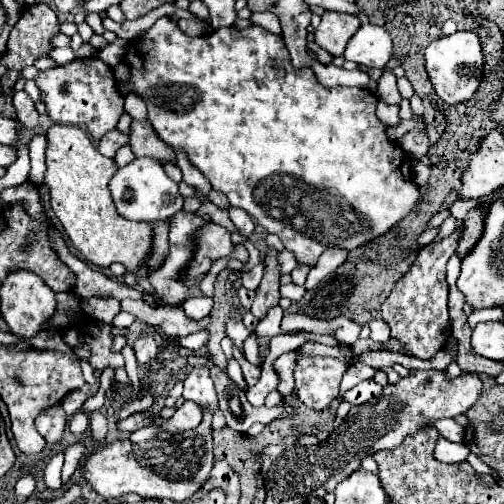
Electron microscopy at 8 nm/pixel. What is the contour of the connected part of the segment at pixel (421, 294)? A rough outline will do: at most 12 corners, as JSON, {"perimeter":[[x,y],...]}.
{"perimeter":[[423,247],[381,305],[391,339],[431,359],[451,337],[445,265]]}

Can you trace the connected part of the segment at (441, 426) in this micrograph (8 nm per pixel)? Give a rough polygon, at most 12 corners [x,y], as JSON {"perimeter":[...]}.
{"perimeter":[[453,419],[433,423],[439,437],[453,443],[463,441],[463,427]]}

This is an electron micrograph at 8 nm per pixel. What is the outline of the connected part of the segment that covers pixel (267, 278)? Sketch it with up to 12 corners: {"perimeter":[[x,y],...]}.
{"perimeter":[[277,249],[263,255],[265,273],[251,313],[259,319],[279,301]]}

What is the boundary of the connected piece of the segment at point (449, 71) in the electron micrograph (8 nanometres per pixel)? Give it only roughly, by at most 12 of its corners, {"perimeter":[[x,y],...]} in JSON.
{"perimeter":[[457,31],[425,47],[437,97],[463,103],[483,67],[479,37]]}

